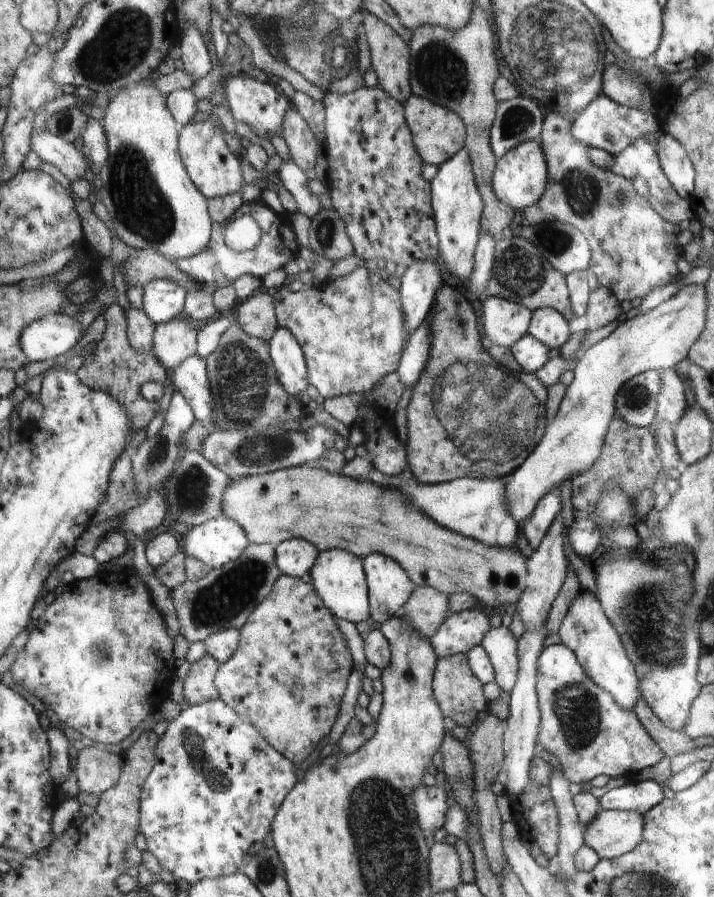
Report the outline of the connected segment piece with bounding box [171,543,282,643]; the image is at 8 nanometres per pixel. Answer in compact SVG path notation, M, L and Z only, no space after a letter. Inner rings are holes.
M251 543L243 557L222 568L213 569L208 574L208 581L199 583L187 580L171 591L181 634L194 643L208 640L217 630L234 627L242 630L252 611L268 596L281 574L276 564L275 547L268 543Z

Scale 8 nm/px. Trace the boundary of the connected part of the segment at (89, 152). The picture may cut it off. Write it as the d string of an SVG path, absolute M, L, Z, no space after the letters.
M92 118L82 136L83 144L81 149L87 158L95 164L97 171L106 165L110 160L110 148L108 148L108 134L102 122Z

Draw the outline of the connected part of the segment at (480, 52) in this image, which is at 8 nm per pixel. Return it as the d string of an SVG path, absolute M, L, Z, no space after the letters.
M481 6L472 8L472 17L467 26L460 30L448 30L442 26L422 26L412 30L410 39L411 58L411 90L413 94L427 98L433 103L447 107L448 110L456 112L466 124L466 145L465 148L470 154L472 167L474 168L475 181L483 197L483 218L482 232L490 234L496 241L502 236L502 232L510 226L514 220L514 210L507 203L500 202L492 187L495 176L496 158L491 148L491 126L495 122L495 114L498 112L499 102L495 97L494 84L498 78L498 64L494 56L494 38L490 30L490 22L486 20L487 12Z

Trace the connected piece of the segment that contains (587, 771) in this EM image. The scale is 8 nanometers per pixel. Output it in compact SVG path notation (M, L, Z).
M566 644L548 645L538 657L536 692L540 710L537 738L544 752L560 762L569 782L584 784L598 776L618 778L630 770L652 768L662 760L662 748L648 734L633 710L624 710L580 666L575 652Z

